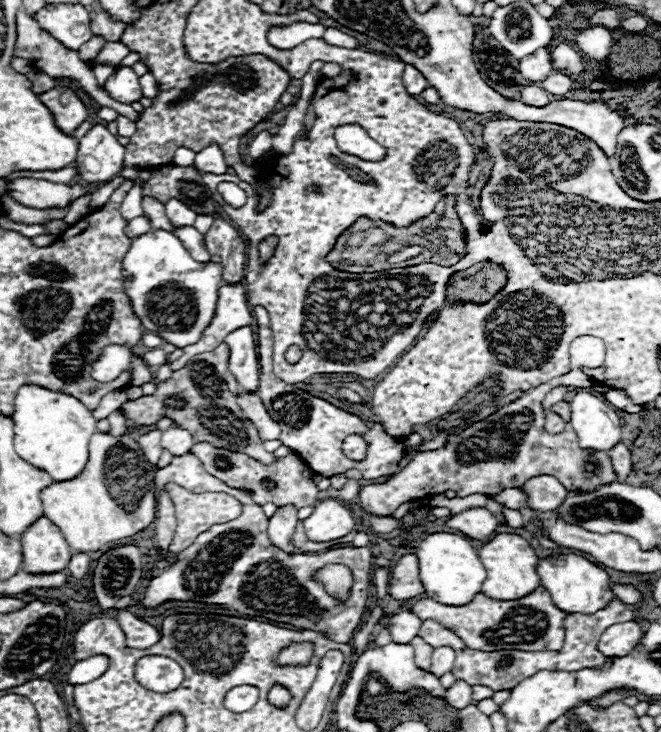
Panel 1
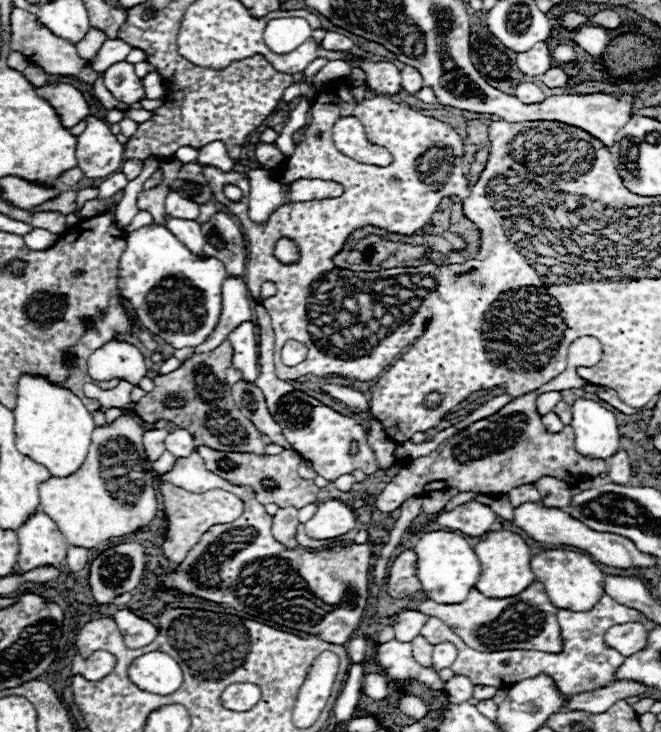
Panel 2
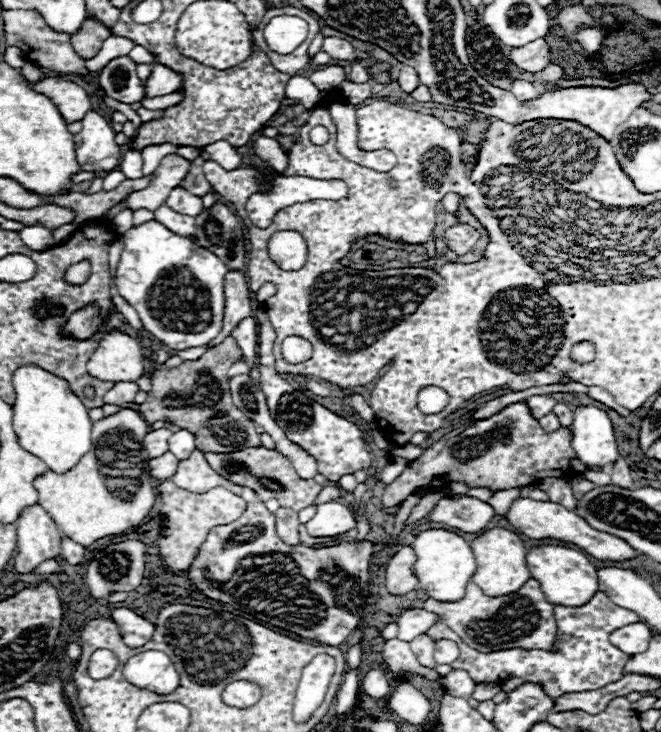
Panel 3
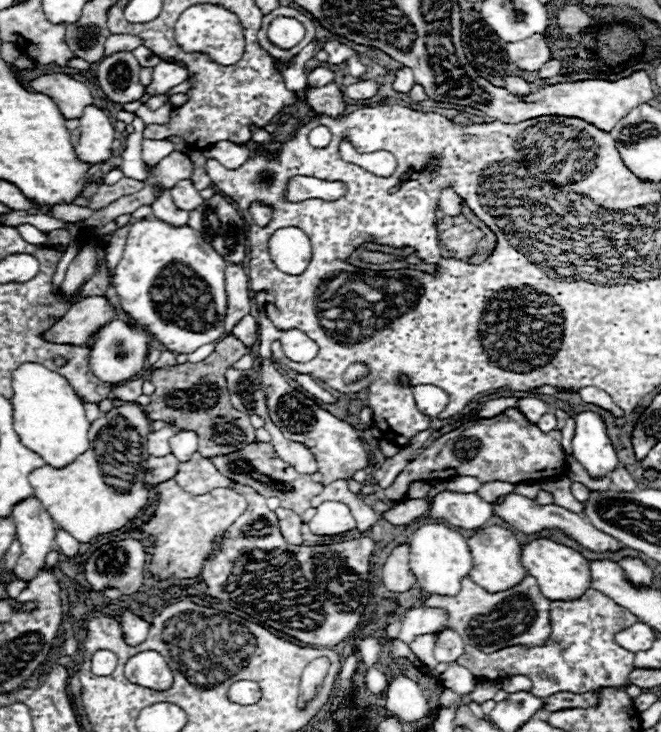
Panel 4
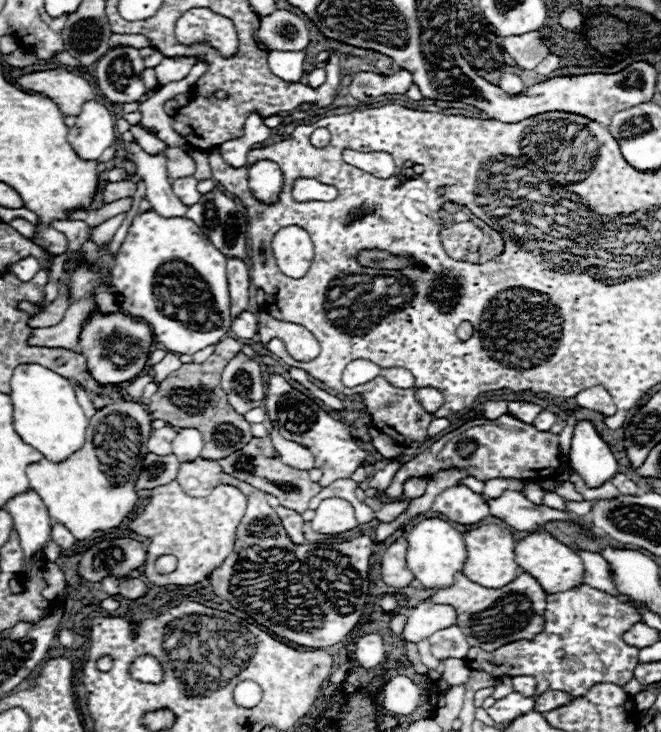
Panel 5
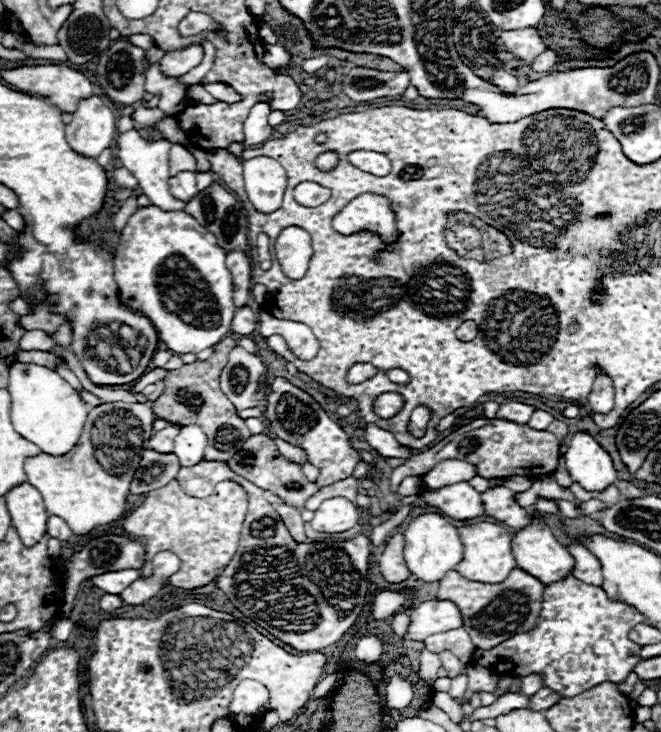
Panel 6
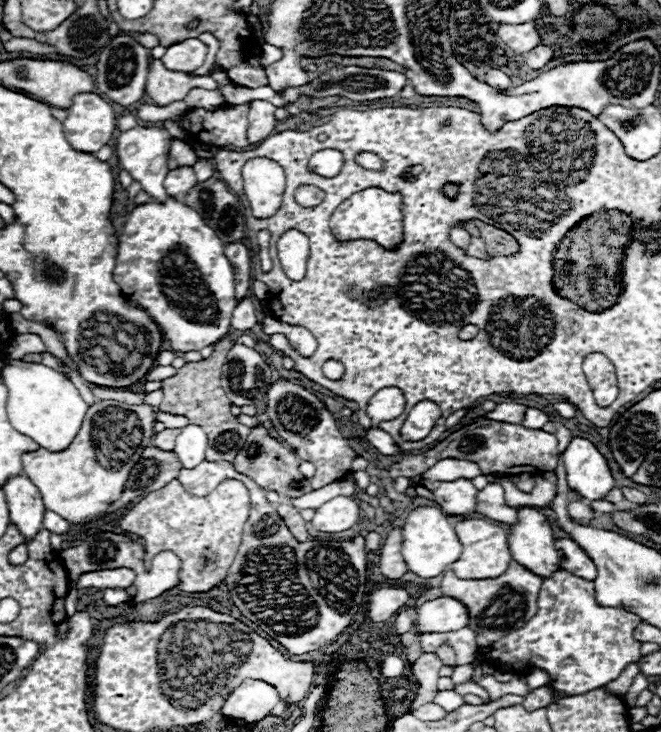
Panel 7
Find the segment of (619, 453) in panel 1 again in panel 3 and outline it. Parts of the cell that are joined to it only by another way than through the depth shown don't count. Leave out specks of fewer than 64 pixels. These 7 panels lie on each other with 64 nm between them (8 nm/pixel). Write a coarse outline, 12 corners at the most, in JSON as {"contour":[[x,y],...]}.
{"contour":[[620,456],[612,470],[612,484],[632,488],[630,466]]}

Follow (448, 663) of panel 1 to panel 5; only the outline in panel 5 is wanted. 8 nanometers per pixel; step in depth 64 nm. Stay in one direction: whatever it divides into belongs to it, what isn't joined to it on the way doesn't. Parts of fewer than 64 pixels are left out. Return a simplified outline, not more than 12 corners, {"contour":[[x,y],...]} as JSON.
{"contour":[[458,626],[432,634],[432,654],[438,660],[460,658],[470,648]]}

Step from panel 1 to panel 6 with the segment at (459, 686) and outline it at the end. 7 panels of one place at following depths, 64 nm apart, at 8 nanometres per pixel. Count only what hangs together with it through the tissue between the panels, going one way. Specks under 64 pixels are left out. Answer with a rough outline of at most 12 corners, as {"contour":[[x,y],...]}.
{"contour":[[442,652],[440,660],[448,678],[456,678],[466,666],[452,652]]}

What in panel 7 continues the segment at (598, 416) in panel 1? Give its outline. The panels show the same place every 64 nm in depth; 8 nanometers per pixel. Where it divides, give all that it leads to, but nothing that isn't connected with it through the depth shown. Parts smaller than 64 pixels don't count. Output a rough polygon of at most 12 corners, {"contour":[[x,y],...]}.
{"contour":[[586,438],[562,454],[568,484],[588,500],[614,488],[608,460]]}

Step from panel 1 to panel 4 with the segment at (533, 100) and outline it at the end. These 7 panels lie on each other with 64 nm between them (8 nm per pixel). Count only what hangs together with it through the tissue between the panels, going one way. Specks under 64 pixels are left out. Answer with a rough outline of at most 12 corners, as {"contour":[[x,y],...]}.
{"contour":[[506,78],[506,90],[516,96],[532,94],[522,78]]}

